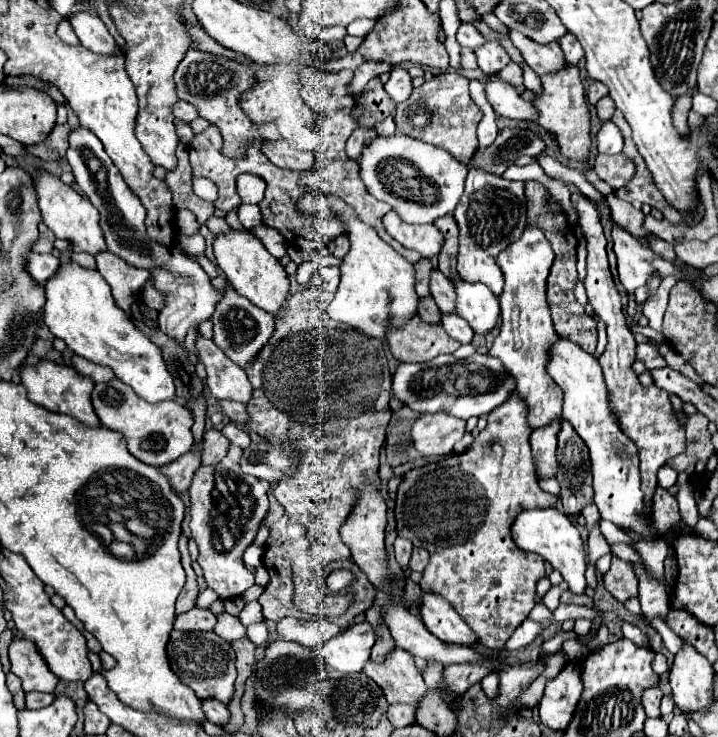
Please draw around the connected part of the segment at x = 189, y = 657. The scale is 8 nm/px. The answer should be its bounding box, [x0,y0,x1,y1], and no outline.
[168,630,236,704]

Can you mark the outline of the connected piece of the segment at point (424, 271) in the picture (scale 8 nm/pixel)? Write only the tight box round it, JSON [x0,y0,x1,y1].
[414,258,432,296]

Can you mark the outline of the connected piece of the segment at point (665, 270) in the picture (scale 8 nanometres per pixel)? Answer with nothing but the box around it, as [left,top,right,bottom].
[612,226,684,294]

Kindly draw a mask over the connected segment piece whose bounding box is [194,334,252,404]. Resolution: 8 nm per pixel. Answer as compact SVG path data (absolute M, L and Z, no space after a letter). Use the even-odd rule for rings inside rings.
M198 334L194 344L196 344L198 360L206 366L206 372L208 372L206 384L212 396L220 400L228 398L228 400L246 404L252 398L252 386L246 372L236 362L228 360L224 352L216 348L214 340Z

